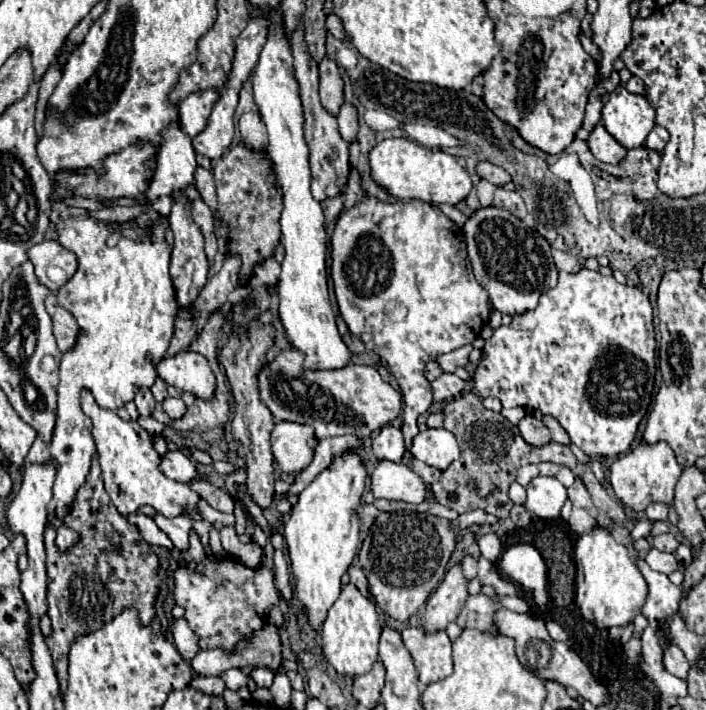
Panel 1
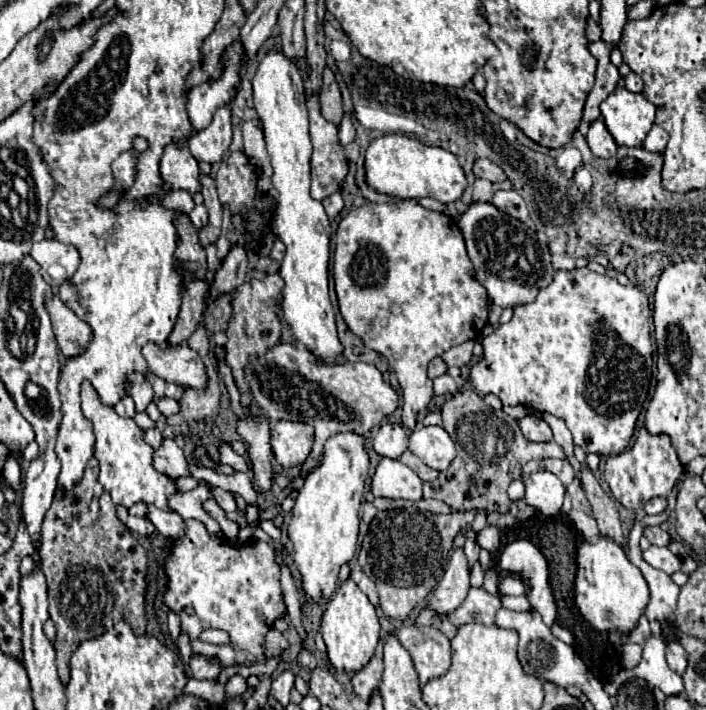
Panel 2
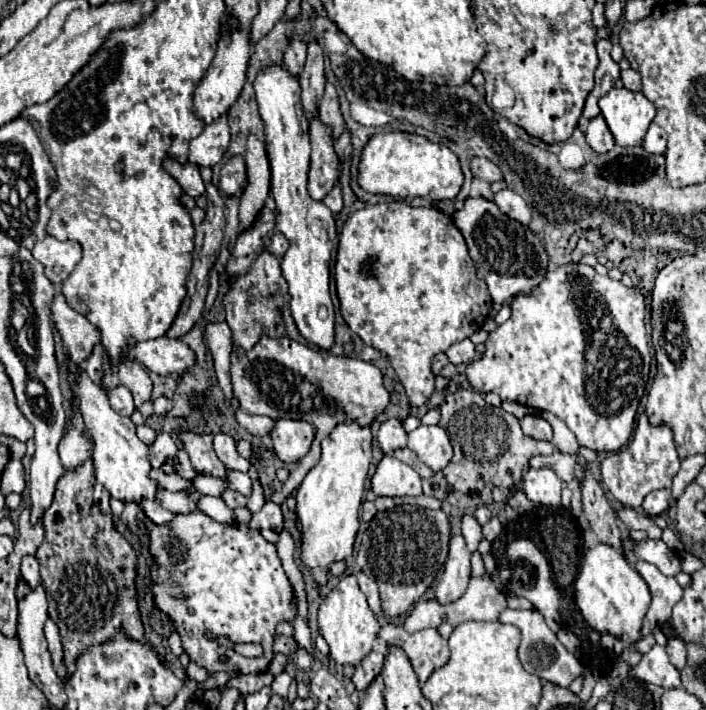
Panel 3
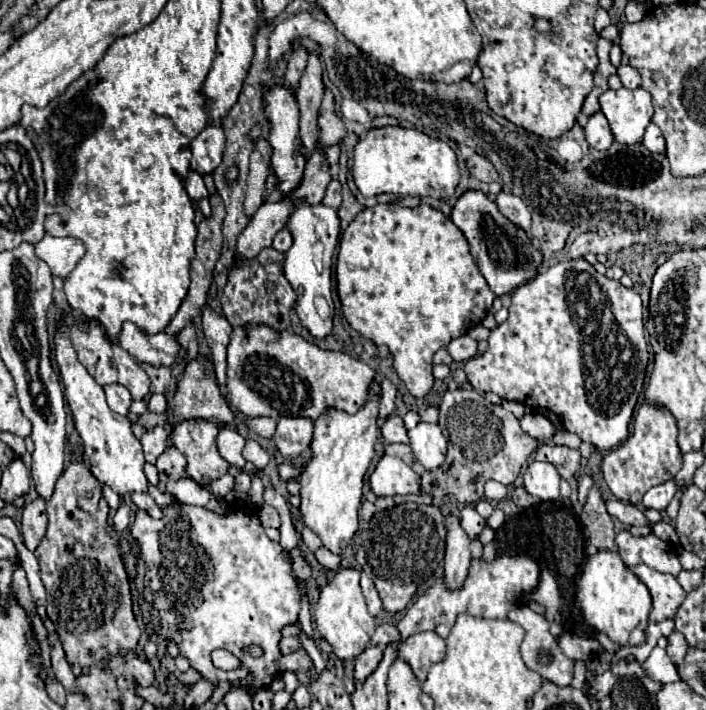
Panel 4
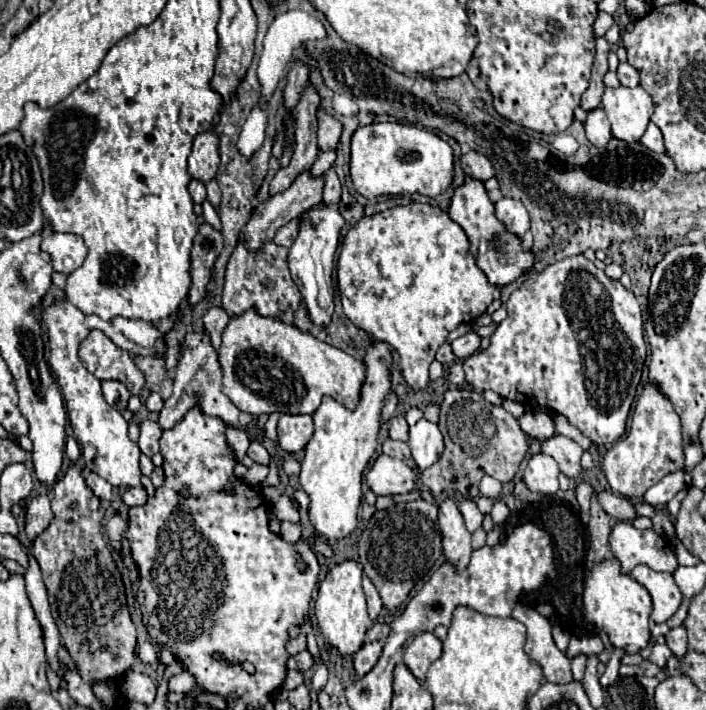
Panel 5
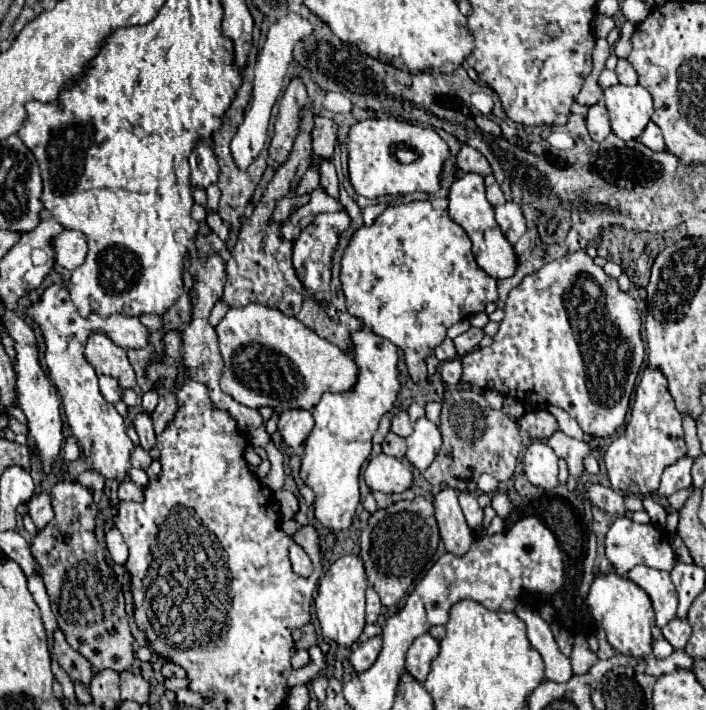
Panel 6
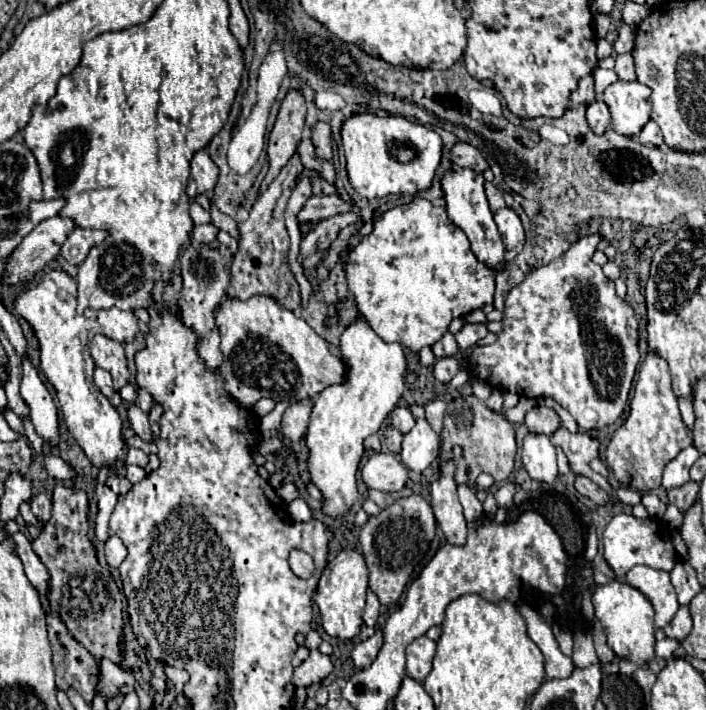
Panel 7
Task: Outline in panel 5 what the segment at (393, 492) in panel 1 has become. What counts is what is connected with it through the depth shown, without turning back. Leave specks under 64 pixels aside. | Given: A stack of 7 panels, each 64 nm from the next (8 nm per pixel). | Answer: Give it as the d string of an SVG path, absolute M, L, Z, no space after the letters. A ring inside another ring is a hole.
M380 454L366 474L366 484L374 494L406 494L416 488L416 472L402 460Z

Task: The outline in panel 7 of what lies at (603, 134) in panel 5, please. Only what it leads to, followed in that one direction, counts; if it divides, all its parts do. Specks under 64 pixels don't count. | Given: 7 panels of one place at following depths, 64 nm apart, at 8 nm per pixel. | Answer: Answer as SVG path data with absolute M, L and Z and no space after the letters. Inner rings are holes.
M594 100L588 108L586 108L586 118L590 128L596 134L602 134L606 130L606 126L610 124L610 110L602 100Z

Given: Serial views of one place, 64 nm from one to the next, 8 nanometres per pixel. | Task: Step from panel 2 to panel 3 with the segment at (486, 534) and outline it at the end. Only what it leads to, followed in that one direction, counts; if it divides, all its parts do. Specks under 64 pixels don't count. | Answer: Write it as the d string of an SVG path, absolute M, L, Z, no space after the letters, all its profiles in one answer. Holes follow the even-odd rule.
M492 516L490 520L488 520L488 524L484 524L484 528L482 528L482 532L484 532L484 538L488 538L490 542L500 534L500 530L502 530L502 524L500 524L500 520L498 520L498 516Z

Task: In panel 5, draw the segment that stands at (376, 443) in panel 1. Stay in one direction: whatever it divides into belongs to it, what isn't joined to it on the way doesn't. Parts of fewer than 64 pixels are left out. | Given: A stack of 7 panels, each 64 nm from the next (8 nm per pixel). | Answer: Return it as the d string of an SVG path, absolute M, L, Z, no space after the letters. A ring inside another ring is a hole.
M400 414L400 416L394 416L388 424L388 434L390 438L394 440L408 440L408 424L406 424L406 418Z

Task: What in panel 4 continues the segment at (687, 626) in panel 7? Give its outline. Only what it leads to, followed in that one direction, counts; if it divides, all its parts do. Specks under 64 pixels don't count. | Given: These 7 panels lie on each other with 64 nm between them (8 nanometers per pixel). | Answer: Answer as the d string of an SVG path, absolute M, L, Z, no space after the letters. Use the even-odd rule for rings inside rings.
M674 630L670 636L668 636L668 656L672 658L672 662L676 666L680 666L684 662L684 656L686 656L686 650L688 650L688 644L686 644L686 638L682 636L682 632Z

